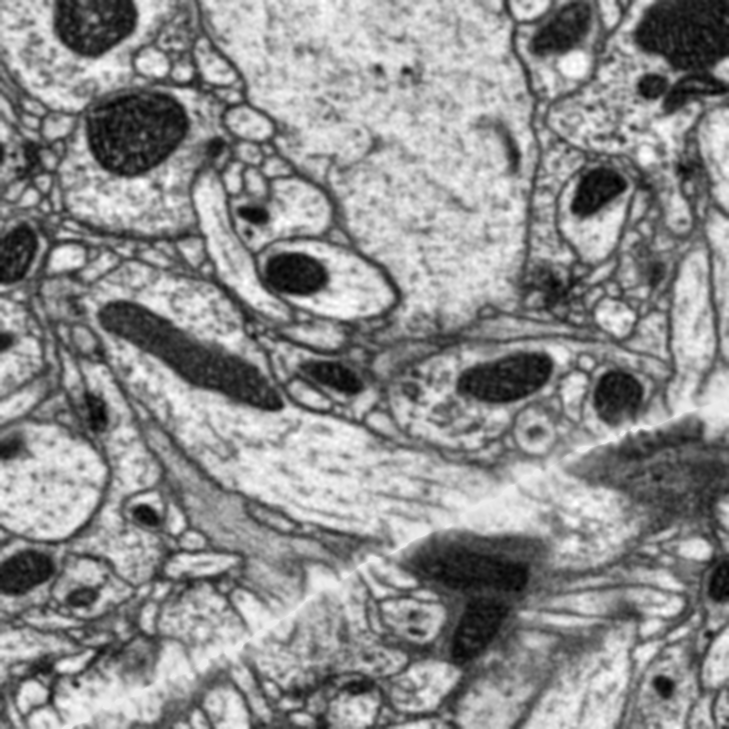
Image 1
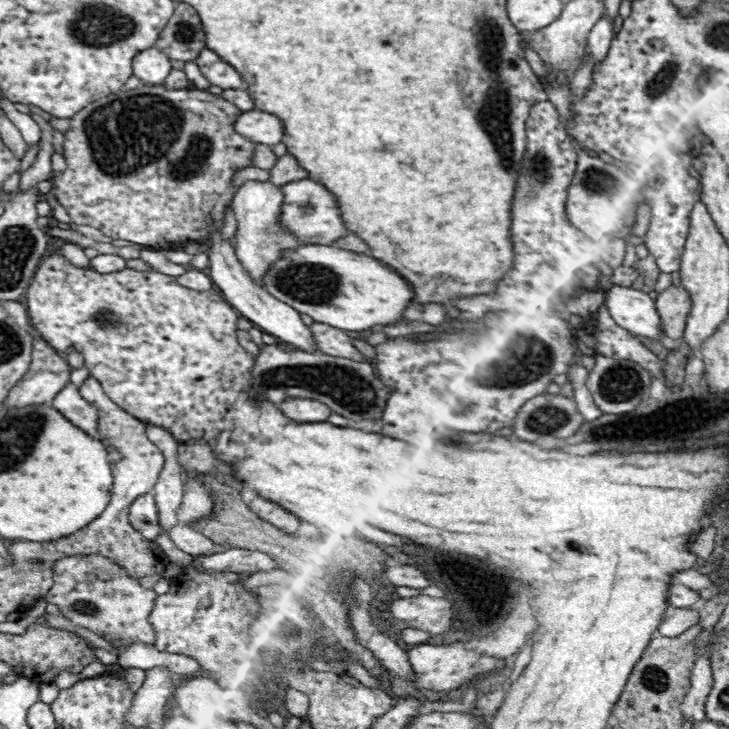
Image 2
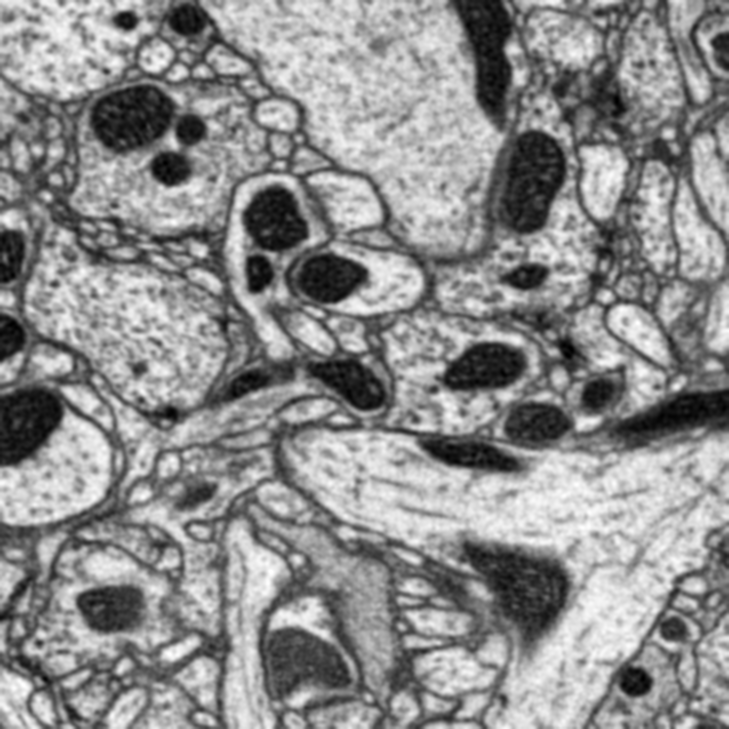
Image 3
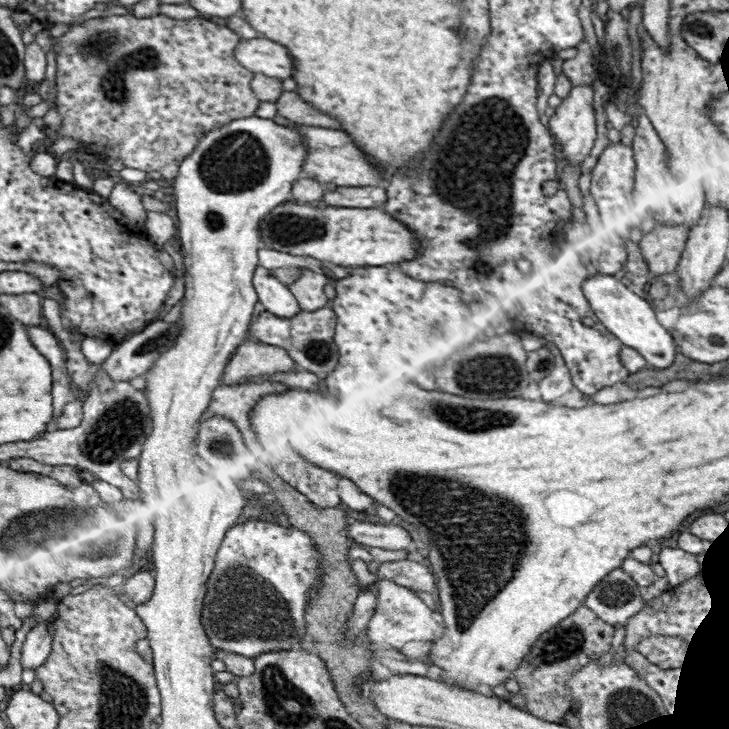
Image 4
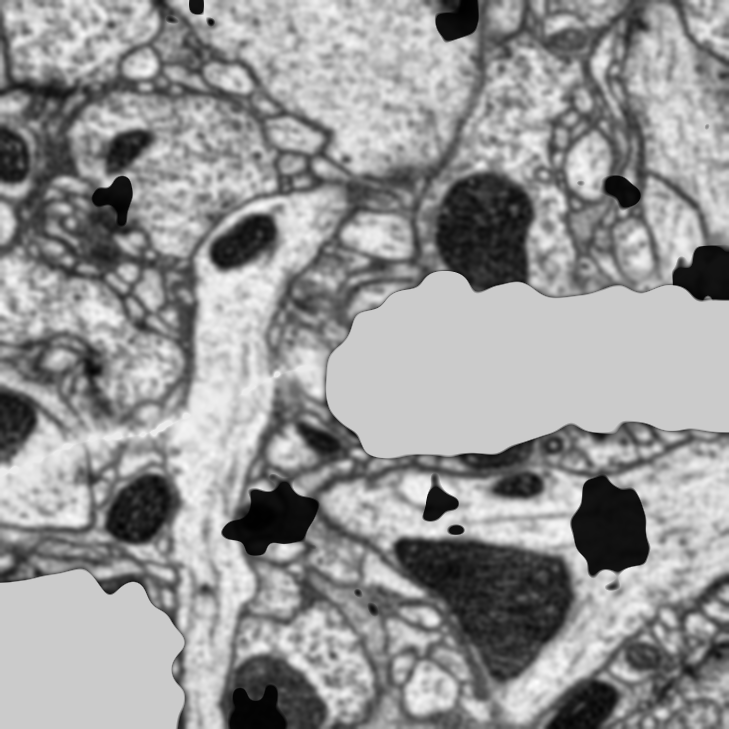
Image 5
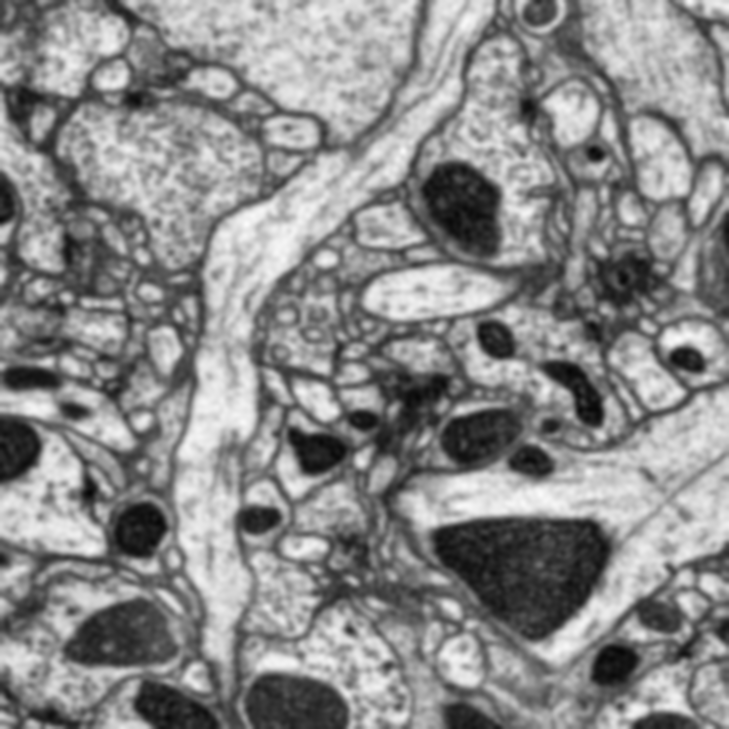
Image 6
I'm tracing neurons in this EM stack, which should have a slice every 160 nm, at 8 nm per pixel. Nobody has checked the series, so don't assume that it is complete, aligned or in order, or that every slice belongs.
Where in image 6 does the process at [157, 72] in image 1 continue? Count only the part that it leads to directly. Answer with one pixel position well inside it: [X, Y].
[117, 76]

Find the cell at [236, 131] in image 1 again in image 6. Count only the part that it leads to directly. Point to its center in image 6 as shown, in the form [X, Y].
[283, 131]

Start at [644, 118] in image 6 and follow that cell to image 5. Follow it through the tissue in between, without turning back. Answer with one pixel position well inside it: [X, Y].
[674, 225]

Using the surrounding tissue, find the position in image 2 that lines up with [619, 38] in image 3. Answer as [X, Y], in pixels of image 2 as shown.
[613, 46]

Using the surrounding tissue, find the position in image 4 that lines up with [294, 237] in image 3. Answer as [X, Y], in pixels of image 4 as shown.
[258, 184]

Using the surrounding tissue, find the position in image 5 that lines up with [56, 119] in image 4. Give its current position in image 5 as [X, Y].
[72, 205]

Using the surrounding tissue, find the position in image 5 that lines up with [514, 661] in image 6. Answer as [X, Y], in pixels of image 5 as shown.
[487, 678]

